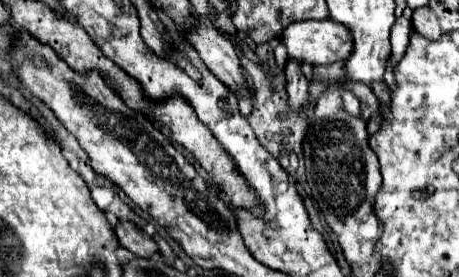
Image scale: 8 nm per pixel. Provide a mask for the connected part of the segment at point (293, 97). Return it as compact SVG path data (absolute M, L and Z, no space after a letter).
M289 59L287 65L285 65L285 77L287 77L289 105L291 107L303 107L307 103L307 87L309 87L309 81L301 73L301 61Z

